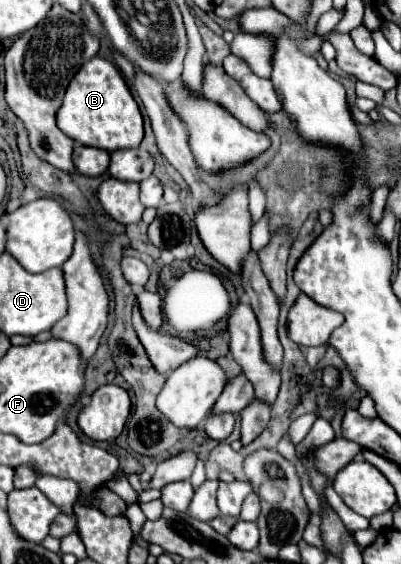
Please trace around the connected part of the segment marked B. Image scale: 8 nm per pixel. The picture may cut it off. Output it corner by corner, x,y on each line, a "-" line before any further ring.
99,56
83,64
71,80
57,112
57,124
71,140
83,146
103,148
107,152
137,148
143,140
143,118
137,102
133,100
119,70

